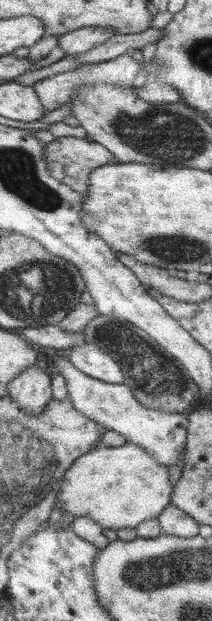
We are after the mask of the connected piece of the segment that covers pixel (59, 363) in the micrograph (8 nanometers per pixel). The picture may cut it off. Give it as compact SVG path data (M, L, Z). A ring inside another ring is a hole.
M55 352L54 354L51 358L53 362L50 369L54 371L54 374L60 374L66 380L69 400L74 409L104 426L106 430L112 430L123 435L128 442L144 449L160 465L168 467L179 462L180 454L185 452L187 442L189 419L186 415L147 408L134 397L126 384L106 383L88 377L72 365L66 353L58 355Z

